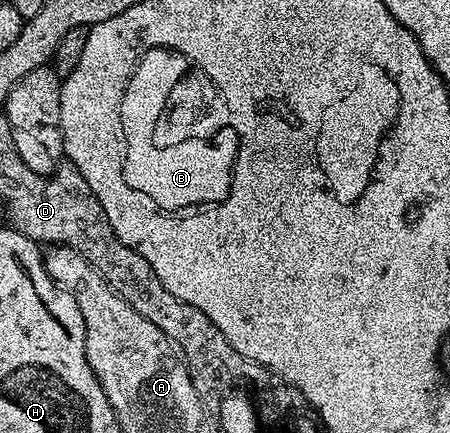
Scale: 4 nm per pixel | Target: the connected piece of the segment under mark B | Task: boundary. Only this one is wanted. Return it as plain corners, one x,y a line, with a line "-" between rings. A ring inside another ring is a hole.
144,52
136,60
133,74
130,76
126,88
122,92
121,106
119,107
119,125
122,130
124,144
129,144
129,160
127,160
127,185
131,189
143,193
153,202
161,202
163,206
175,206
186,204
187,201
206,200
221,197
227,190
228,169
231,167
232,153
235,152
235,135
226,131
225,136
216,141
216,144
199,144
199,154
195,155
194,147
183,148
181,153
172,151
156,152
151,148
151,127
152,121
159,113
160,104
163,103
164,96
170,91
172,84
178,80
180,72
183,70
183,60
179,56
167,54
167,52

